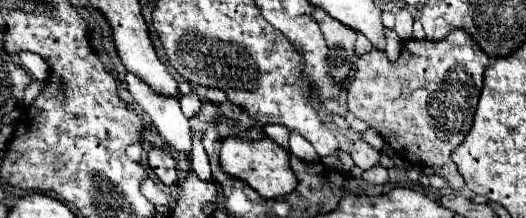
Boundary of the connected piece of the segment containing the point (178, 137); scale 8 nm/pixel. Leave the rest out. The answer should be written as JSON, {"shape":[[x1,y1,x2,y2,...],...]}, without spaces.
{"shape":[[126,73,126,83,132,99,152,117,152,123,158,129,158,135,164,139,164,143,176,153,190,155,192,151,190,125,184,113,180,111,178,99,154,95,150,87,132,73]]}

